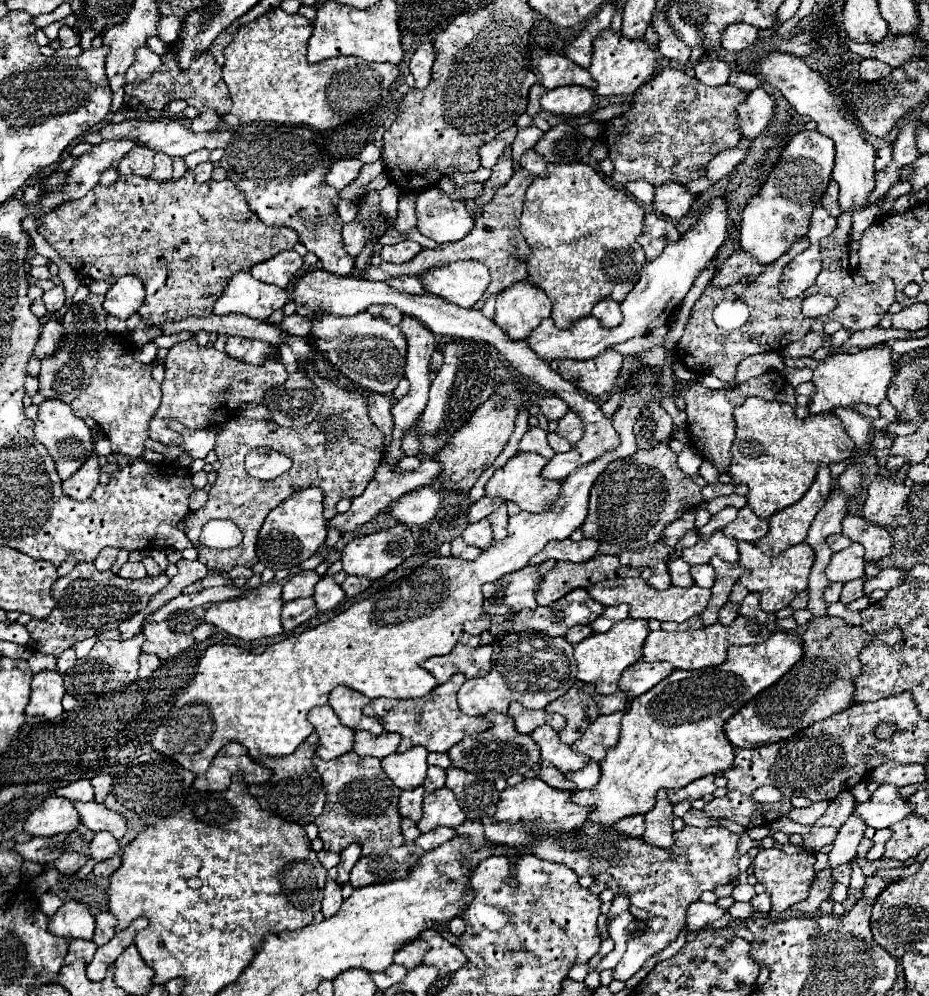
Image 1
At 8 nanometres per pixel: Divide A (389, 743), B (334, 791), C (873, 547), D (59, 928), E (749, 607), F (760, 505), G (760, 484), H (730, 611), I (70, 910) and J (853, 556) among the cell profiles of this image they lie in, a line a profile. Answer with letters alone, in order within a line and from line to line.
A
B
C
D I
E
F G
H
J

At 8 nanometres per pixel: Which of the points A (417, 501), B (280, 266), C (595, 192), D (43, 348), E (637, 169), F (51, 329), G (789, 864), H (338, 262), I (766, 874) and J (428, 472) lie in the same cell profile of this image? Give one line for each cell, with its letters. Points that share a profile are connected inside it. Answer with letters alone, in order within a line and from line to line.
A
B
C
D F
E
G I
H
J

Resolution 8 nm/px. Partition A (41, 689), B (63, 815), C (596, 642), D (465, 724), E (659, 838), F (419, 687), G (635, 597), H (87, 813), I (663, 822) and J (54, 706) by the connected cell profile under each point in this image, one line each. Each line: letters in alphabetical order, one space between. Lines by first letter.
A J
B
C
D
E I
F
G
H

